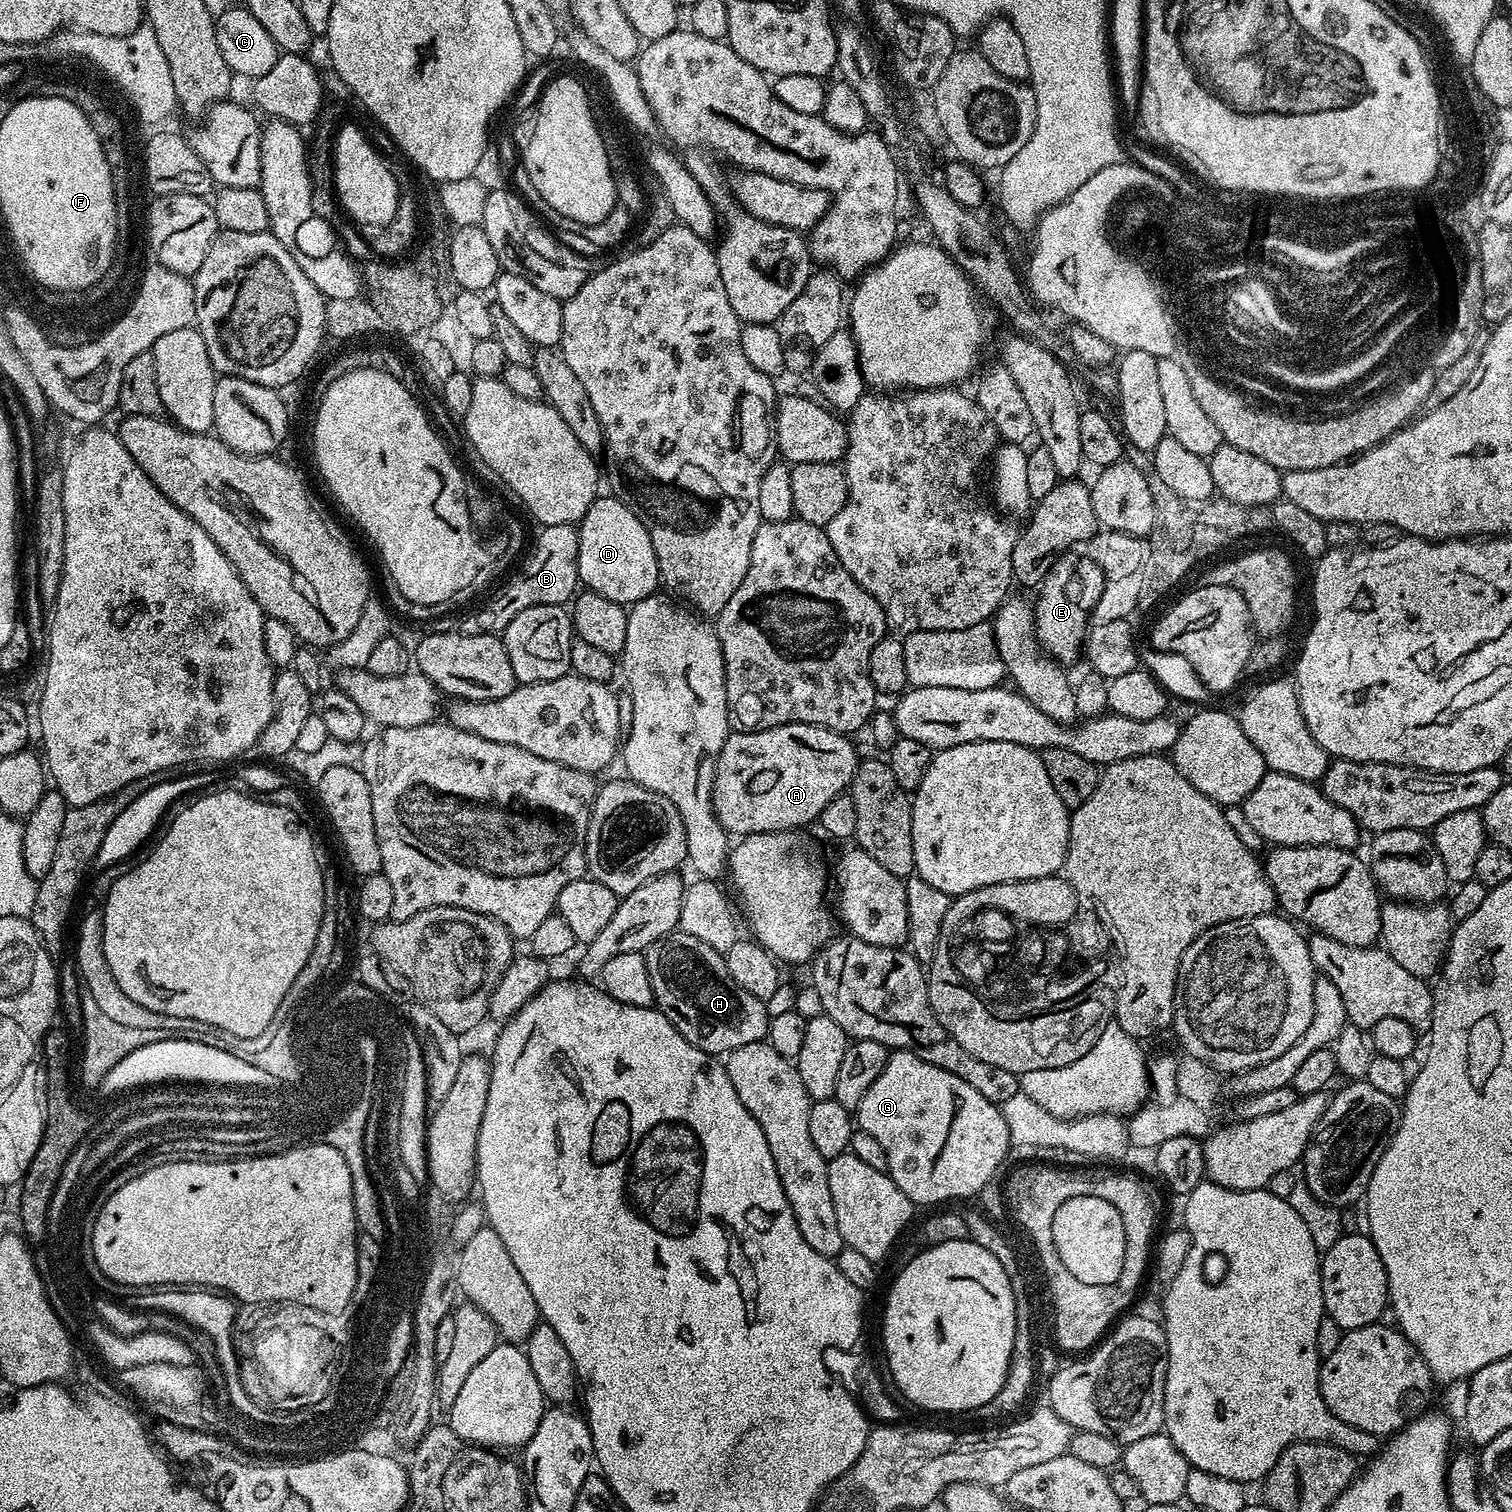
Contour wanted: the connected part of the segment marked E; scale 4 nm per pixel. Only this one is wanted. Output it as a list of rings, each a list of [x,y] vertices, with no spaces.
[[[1085,559],[1084,576],[1076,576],[1072,568],[1067,568],[1064,562],[1057,563],[1055,568],[1048,571],[1048,577],[1039,585],[1040,597],[1035,597],[1036,609],[1036,638],[1044,651],[1053,660],[1071,666],[1082,656],[1084,637],[1090,627],[1090,613],[1096,607],[1096,599],[1104,585],[1104,576],[1093,560]]]

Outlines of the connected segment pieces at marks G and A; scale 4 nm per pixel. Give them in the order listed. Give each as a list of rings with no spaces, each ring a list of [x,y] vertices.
[[[893,1051],[886,1066],[854,1110],[859,1131],[870,1134],[886,1150],[888,1175],[911,1198],[913,1205],[940,1204],[943,1200],[960,1200],[963,1196],[975,1197],[987,1184],[993,1183],[1000,1163],[1010,1156],[1010,1141],[1006,1118],[997,1105],[991,1104],[974,1086],[966,1086],[962,1078],[954,1078],[930,1062],[922,1062],[914,1052]]]
[[[779,724],[757,732],[733,731],[716,759],[712,809],[733,837],[790,832],[819,821],[822,809],[849,791],[858,748],[847,735],[817,724]]]

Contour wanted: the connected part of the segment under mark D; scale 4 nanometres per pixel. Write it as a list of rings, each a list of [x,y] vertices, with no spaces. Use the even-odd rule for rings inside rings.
[[[601,494],[586,510],[578,525],[578,574],[587,591],[602,594],[610,602],[631,606],[661,587],[658,558],[646,526],[622,501]]]

